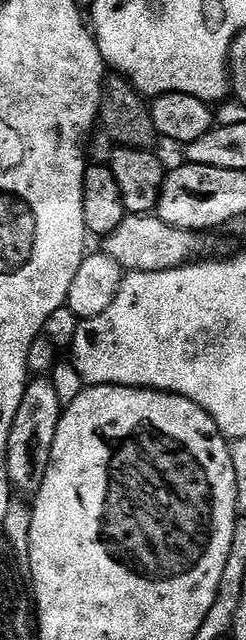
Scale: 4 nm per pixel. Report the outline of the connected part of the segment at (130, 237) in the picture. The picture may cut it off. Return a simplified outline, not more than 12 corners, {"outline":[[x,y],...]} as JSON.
{"outline":[[132,213],[104,239],[124,271],[179,269],[201,258],[201,232]]}

